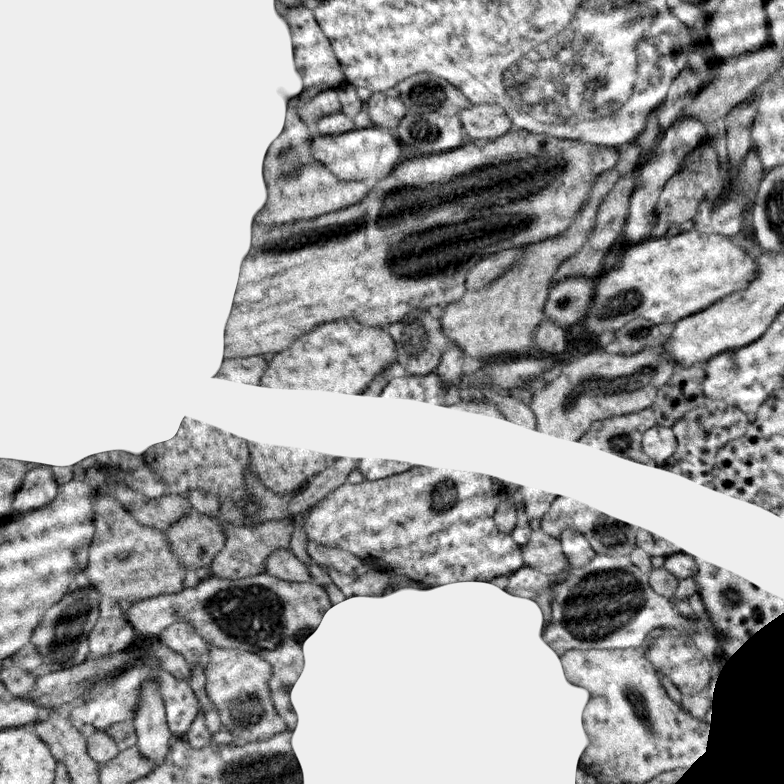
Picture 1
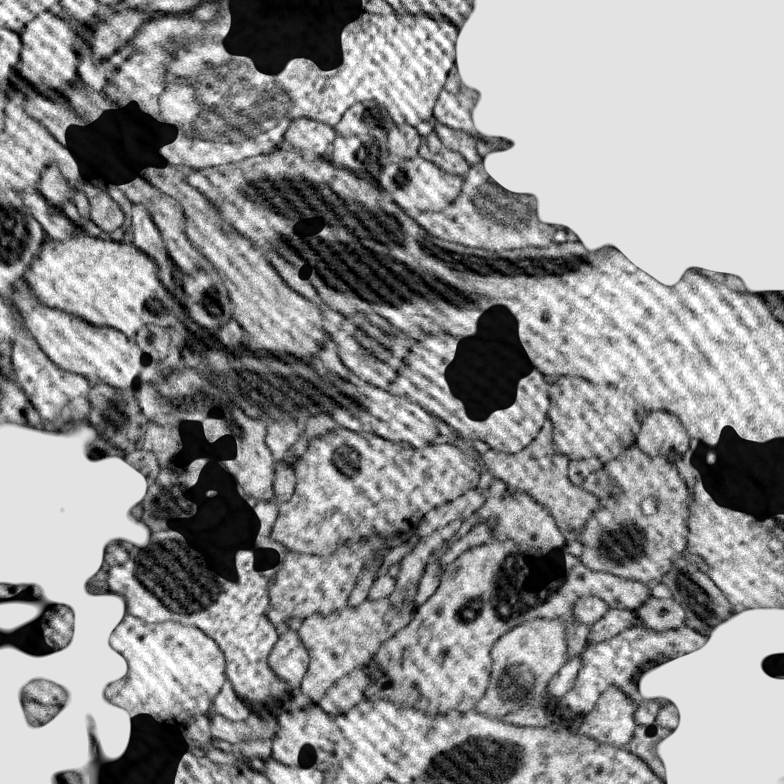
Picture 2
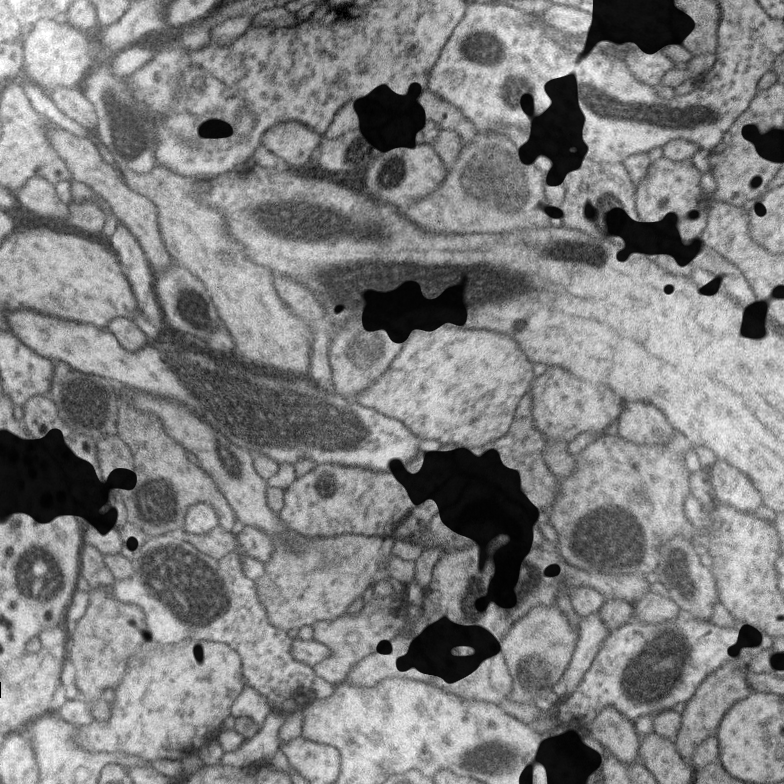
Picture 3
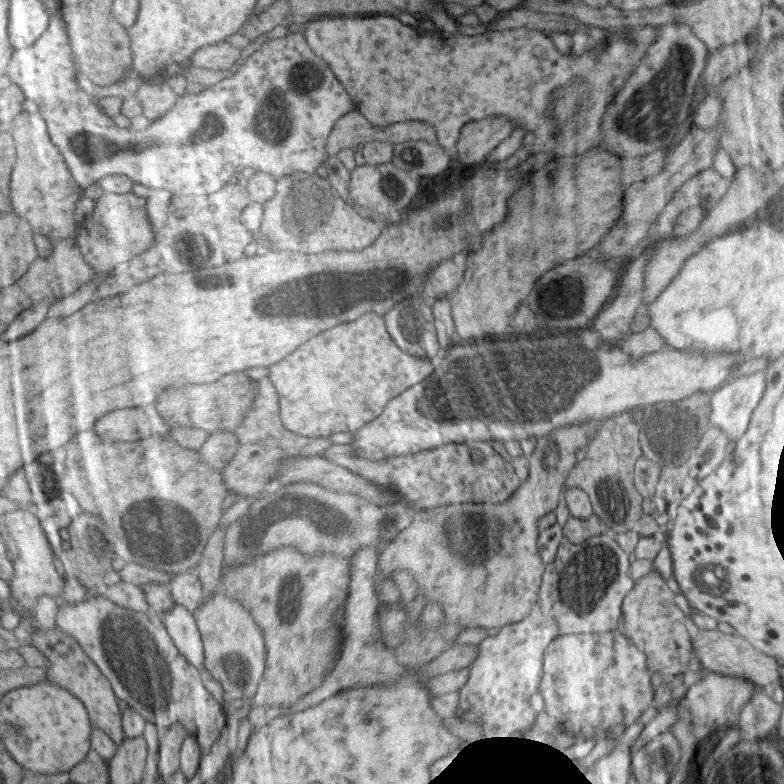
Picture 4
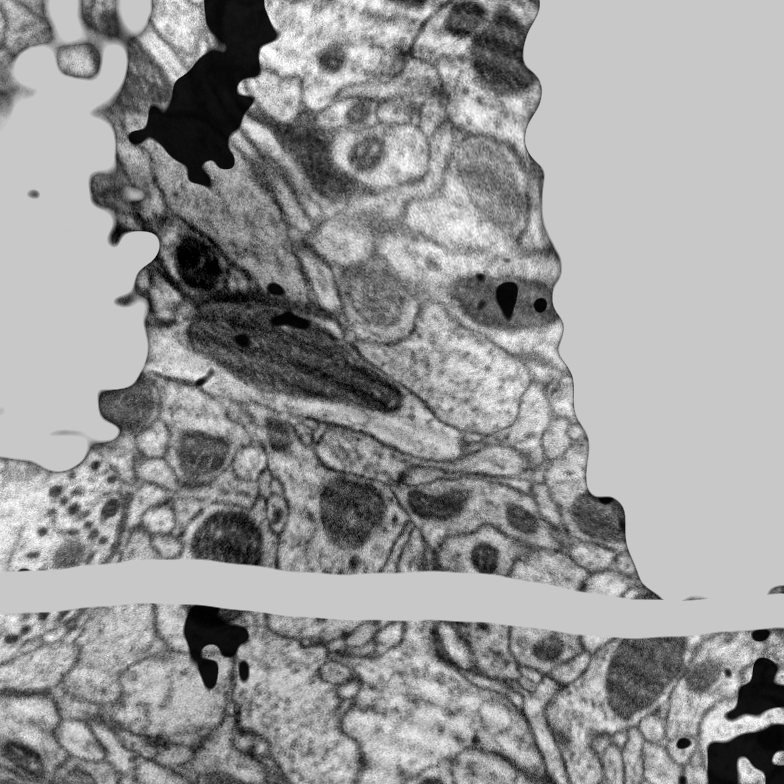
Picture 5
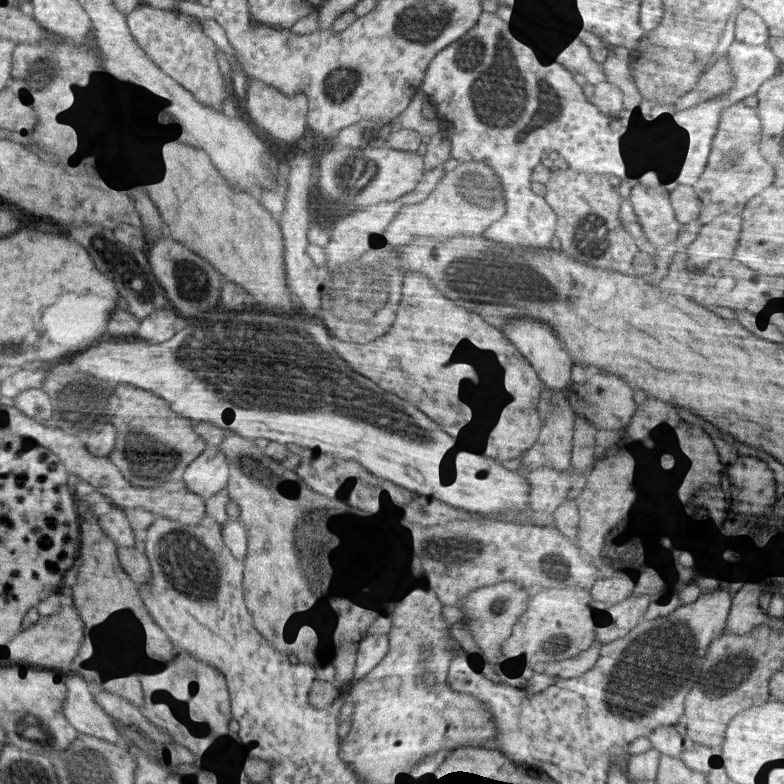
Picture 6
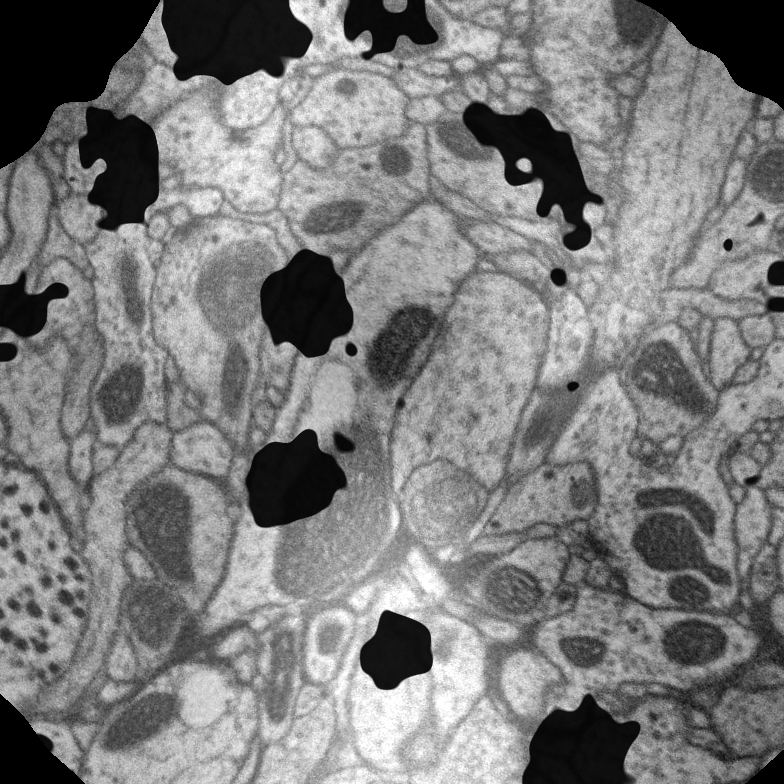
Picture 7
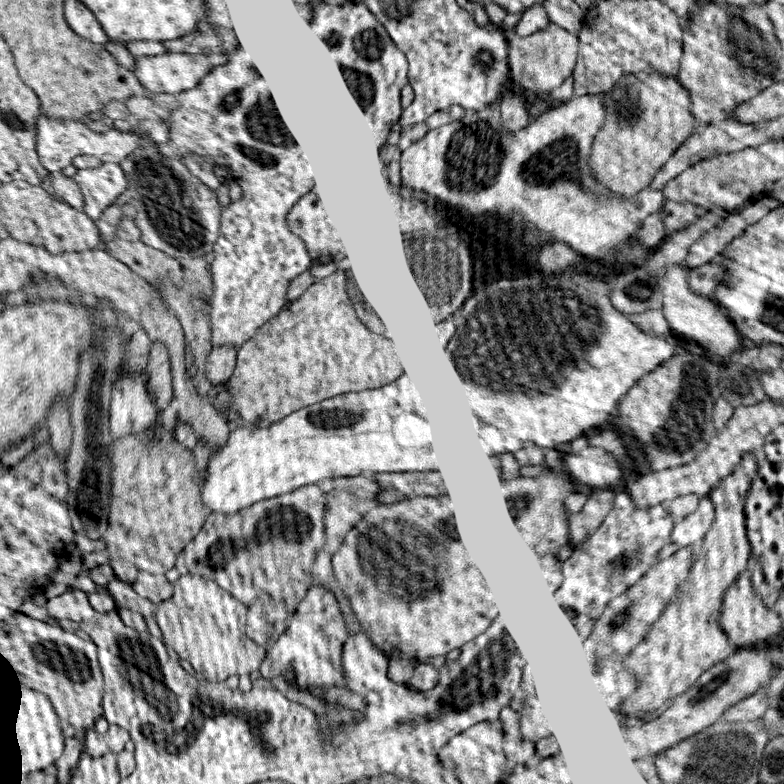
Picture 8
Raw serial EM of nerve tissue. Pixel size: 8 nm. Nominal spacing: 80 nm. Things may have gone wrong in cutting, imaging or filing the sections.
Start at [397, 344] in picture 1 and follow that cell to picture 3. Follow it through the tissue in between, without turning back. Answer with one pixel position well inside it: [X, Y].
[363, 352]

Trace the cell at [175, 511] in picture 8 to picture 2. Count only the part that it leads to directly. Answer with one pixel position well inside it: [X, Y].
[635, 537]

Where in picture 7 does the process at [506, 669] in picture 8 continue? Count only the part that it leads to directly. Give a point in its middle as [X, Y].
[309, 1]

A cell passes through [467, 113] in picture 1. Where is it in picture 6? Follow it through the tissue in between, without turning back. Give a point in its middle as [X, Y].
[285, 118]

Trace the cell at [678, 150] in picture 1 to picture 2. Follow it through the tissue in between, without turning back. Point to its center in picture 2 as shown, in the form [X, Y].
[146, 236]

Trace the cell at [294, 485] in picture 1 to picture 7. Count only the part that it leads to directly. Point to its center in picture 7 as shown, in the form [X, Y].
[473, 395]

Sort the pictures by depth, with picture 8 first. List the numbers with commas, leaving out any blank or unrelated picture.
8, 7, 6, 5, 4, 3, 2, 1

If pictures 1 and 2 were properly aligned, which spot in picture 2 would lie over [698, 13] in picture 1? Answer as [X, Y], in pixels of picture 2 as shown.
[84, 48]

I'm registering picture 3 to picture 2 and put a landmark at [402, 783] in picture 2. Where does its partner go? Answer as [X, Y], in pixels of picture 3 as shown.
[430, 770]

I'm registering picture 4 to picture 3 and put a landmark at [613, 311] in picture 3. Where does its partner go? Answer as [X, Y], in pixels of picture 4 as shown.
[179, 330]

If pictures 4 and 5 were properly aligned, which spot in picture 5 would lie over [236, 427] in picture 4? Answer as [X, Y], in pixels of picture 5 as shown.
[546, 428]

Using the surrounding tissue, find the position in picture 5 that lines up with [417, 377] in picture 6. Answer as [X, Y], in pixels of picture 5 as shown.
[424, 373]

